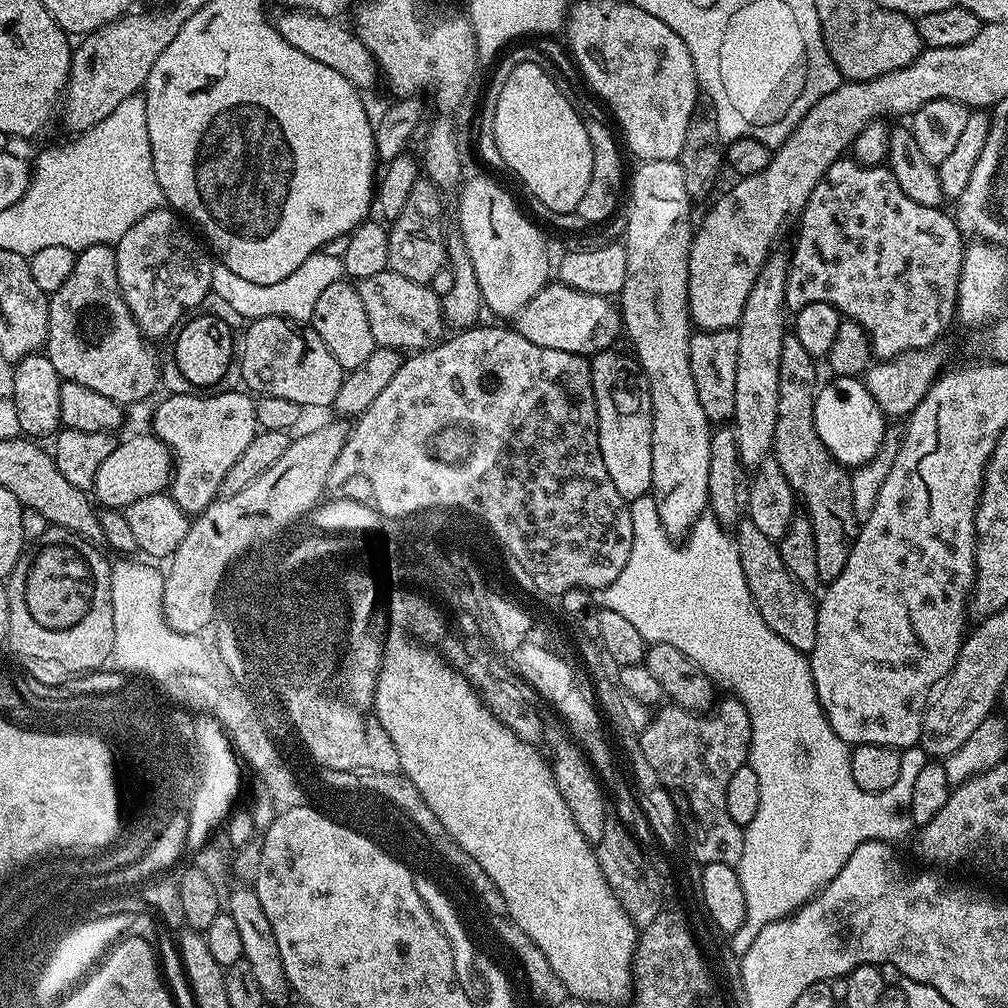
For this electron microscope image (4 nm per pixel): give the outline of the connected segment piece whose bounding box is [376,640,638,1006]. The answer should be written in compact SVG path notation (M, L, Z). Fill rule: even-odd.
M394 640L383 647L383 657L388 661L388 664L384 664L384 675L380 681L380 696L376 696L376 704L380 704L380 720L384 720L384 724L388 724L388 731L392 735L392 740L396 740L396 748L400 751L400 760L404 760L404 768L408 768L408 772L412 772L412 781L420 784L423 792L428 792L428 798L436 800L436 816L442 816L442 814L454 816L454 824L456 824L454 832L464 832L464 840L468 840L468 849L474 850L474 855L477 858L482 858L482 868L487 871L494 886L501 892L502 898L505 900L507 917L517 923L530 936L534 945L542 950L546 961L550 962L550 966L564 983L567 995L576 996L580 1000L594 1000L600 1006L620 1004L627 996L629 999L630 985L634 980L634 953L638 939L638 928L632 923L626 910L620 904L620 897L607 884L607 880L599 868L593 841L588 840L578 830L578 824L574 822L574 816L570 814L570 808L566 806L566 800L562 798L562 794L554 782L552 767L533 745L520 740L511 729L499 721L483 701L476 704L464 677L450 666L447 659L443 660L440 657L443 655L439 651L428 646L420 647L415 643L412 644Z

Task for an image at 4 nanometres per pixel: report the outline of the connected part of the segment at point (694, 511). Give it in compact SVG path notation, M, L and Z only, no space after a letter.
M645 160L639 165L636 173L631 173L630 187L626 192L626 208L628 204L628 237L622 240L624 249L628 251L626 258L626 286L618 293L618 307L622 313L622 328L626 333L626 340L632 343L631 351L634 359L640 365L640 370L648 379L650 390L650 402L652 403L652 463L650 475L652 477L651 497L656 502L658 518L666 534L673 538L687 537L688 531L696 525L696 520L705 509L708 508L708 483L710 482L710 438L713 429L710 421L706 418L706 410L702 410L702 402L698 402L698 390L694 390L694 374L690 374L690 342L694 335L694 325L688 314L688 255L694 235L694 224L692 220L693 201L686 194L686 182L684 172L675 160Z

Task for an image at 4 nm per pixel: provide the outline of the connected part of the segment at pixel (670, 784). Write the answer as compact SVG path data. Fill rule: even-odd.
M735 698L721 699L711 710L701 714L675 706L661 707L651 722L639 729L640 752L652 767L659 783L668 790L680 788L684 797L678 800L681 813L688 812L688 829L684 836L697 865L739 865L744 845L744 829L739 828L726 810L726 786L734 770L748 763L752 737L750 714Z

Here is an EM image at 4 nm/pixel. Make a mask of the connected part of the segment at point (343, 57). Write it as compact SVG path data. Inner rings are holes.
M284 10L280 17L275 17L276 29L294 46L294 50L302 50L306 58L314 58L314 62L322 62L322 66L330 66L330 70L338 70L346 82L350 82L358 90L372 88L378 84L378 69L372 52L356 36L351 27L348 28L336 18L319 16L316 12L303 10Z

